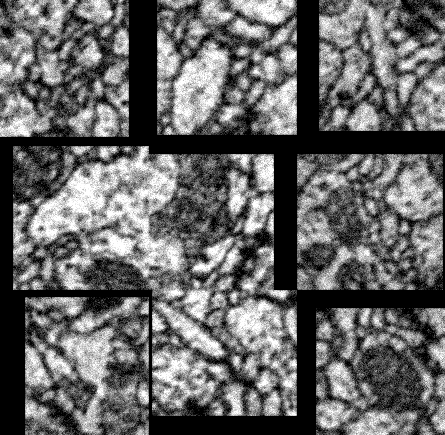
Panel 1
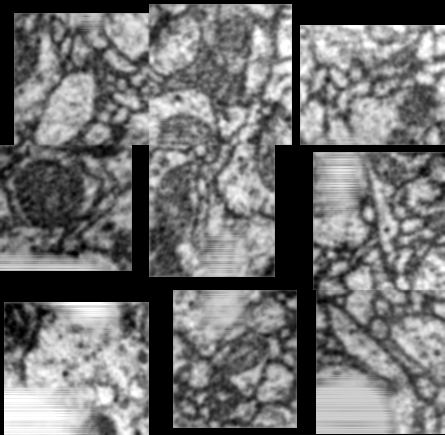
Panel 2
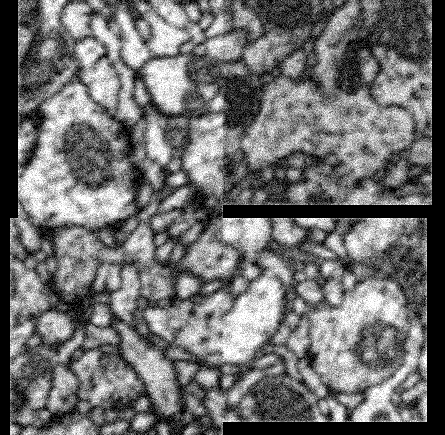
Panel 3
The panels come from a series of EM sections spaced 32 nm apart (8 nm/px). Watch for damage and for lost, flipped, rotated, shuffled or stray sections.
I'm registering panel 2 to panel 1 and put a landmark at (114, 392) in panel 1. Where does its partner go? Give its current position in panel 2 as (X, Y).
(403, 126)

